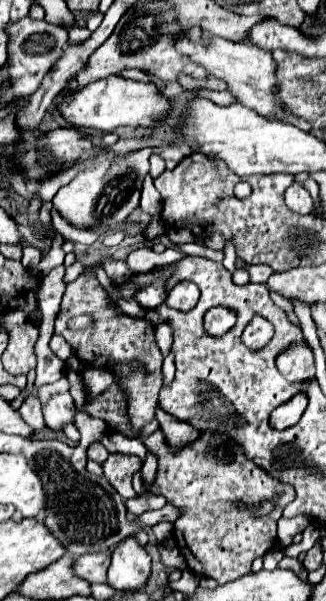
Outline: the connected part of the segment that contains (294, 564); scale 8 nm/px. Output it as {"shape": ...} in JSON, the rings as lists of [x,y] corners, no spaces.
{"shape":[[[284,556],[278,566],[280,566],[280,568],[286,568],[286,570],[292,570],[294,574],[300,574],[300,578],[306,578],[306,576],[308,576],[308,570],[302,566],[302,562],[300,562],[298,558],[288,558],[288,556]]]}

